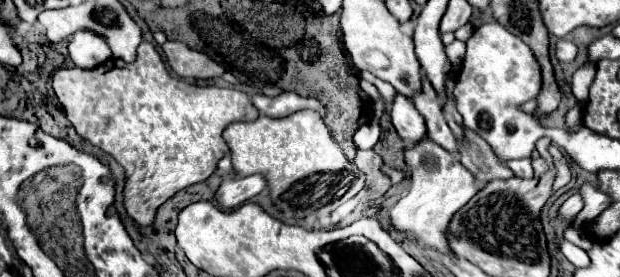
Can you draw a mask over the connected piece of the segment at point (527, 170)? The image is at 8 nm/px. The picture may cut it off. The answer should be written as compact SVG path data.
M525 158L525 160L511 160L507 162L507 166L513 170L513 174L517 178L533 178L533 168L531 168L531 160Z

